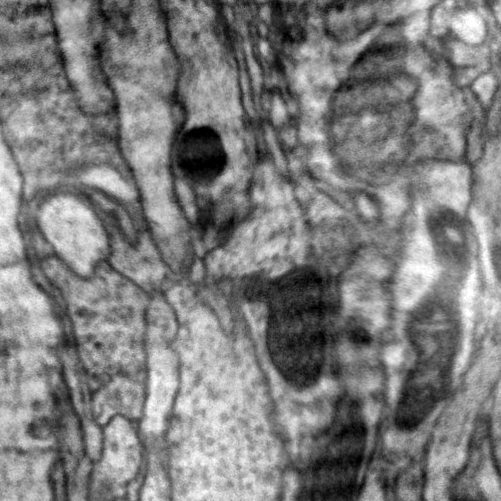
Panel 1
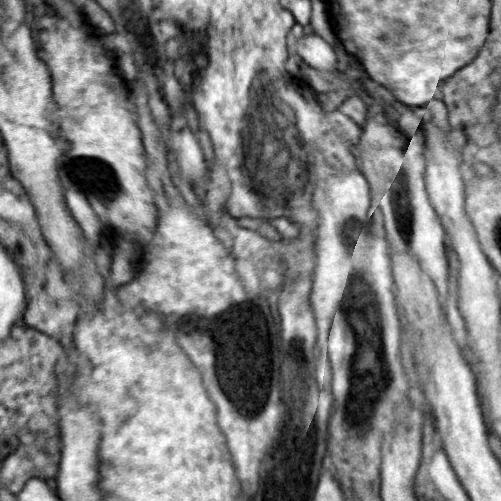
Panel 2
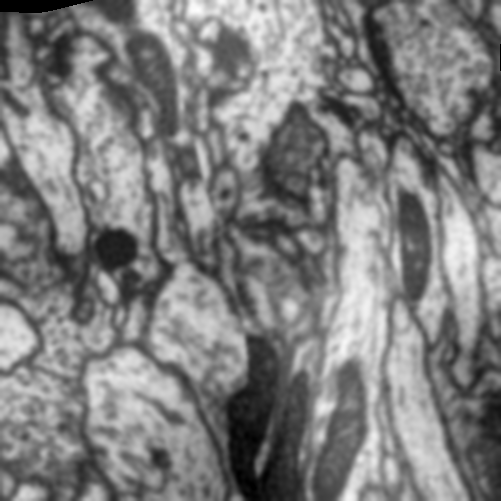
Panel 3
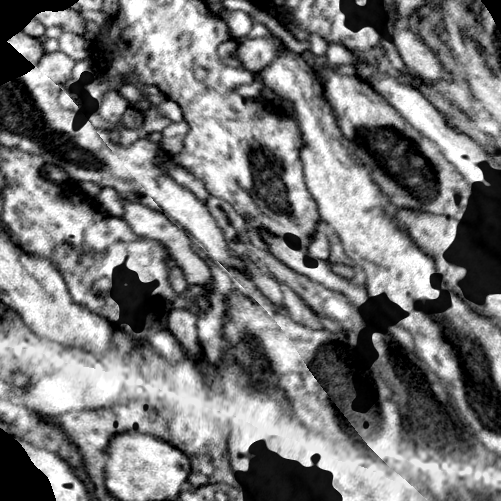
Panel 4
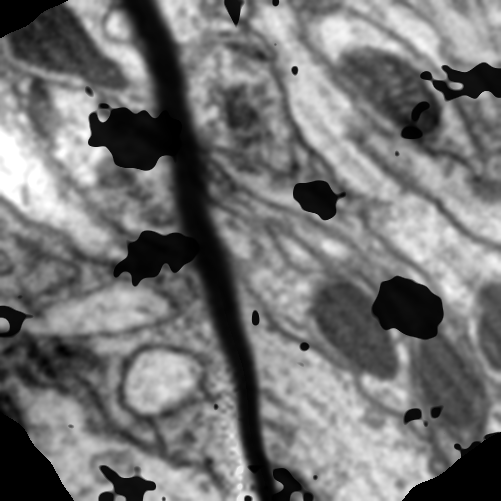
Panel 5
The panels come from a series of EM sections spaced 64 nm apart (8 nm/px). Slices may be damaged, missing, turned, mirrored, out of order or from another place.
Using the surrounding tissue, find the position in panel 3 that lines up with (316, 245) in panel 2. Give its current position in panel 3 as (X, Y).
(340, 275)

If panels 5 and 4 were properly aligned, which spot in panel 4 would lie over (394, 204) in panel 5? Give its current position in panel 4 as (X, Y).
(395, 268)

